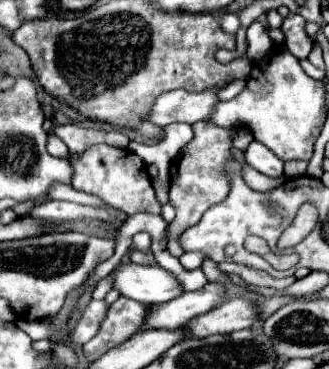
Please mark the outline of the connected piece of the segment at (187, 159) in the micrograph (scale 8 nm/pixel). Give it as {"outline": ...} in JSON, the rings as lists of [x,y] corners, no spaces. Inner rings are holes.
{"outline":[[[199,121],[193,127],[193,139],[191,143],[185,145],[185,149],[181,149],[181,153],[177,153],[177,157],[171,161],[171,191],[169,191],[169,203],[173,205],[173,209],[177,211],[173,223],[167,227],[169,233],[169,253],[175,257],[183,255],[183,249],[179,245],[179,235],[189,229],[191,225],[195,225],[201,215],[215,203],[223,201],[229,193],[229,183],[223,169],[223,163],[227,159],[231,159],[231,141],[229,141],[229,129],[217,127],[209,121]]]}

